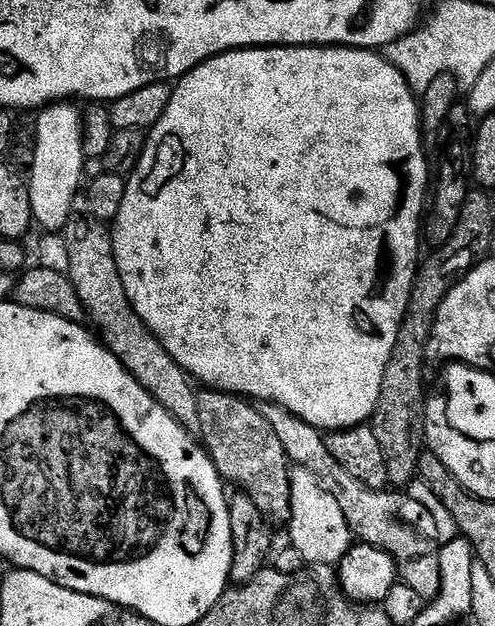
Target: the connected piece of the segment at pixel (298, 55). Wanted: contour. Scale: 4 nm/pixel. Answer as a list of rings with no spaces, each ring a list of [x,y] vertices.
[[[276,45],[260,49],[233,49],[230,53],[221,53],[219,57],[208,58],[202,65],[197,65],[192,71],[177,78],[173,90],[168,111],[164,111],[162,118],[149,130],[144,155],[140,155],[140,163],[133,173],[129,174],[126,183],[124,207],[120,207],[120,215],[112,223],[116,267],[120,271],[120,279],[124,279],[124,291],[128,291],[128,299],[136,315],[140,315],[152,335],[156,335],[156,339],[164,343],[164,351],[168,351],[168,355],[172,355],[172,359],[176,359],[176,363],[180,363],[183,371],[190,374],[195,382],[203,381],[207,390],[218,389],[221,393],[232,393],[258,403],[275,401],[280,407],[292,411],[292,415],[304,419],[304,423],[323,431],[351,429],[367,424],[373,418],[374,408],[380,399],[384,371],[388,367],[392,347],[396,347],[396,335],[400,335],[402,320],[408,311],[420,264],[418,244],[423,244],[424,241],[424,210],[428,205],[428,190],[432,185],[432,177],[430,181],[430,165],[426,162],[426,149],[422,146],[424,134],[419,98],[404,79],[402,72],[392,62],[387,61],[381,52],[373,49],[348,49],[345,45]]]

